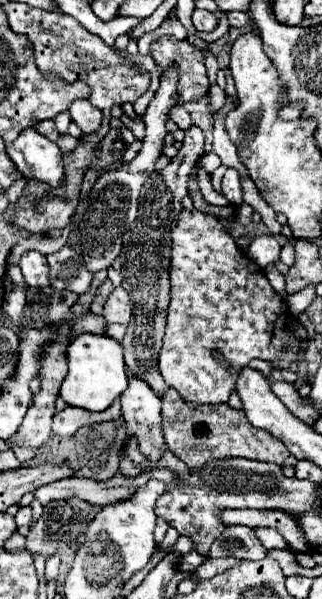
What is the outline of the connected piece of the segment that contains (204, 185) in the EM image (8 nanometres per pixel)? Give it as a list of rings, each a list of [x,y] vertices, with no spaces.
[[[197,167],[197,169],[198,185],[200,187],[200,191],[204,199],[206,199],[206,201],[208,201],[208,203],[212,205],[217,206],[231,205],[224,195],[219,194],[214,190],[211,183],[211,176],[208,175],[201,167]]]

